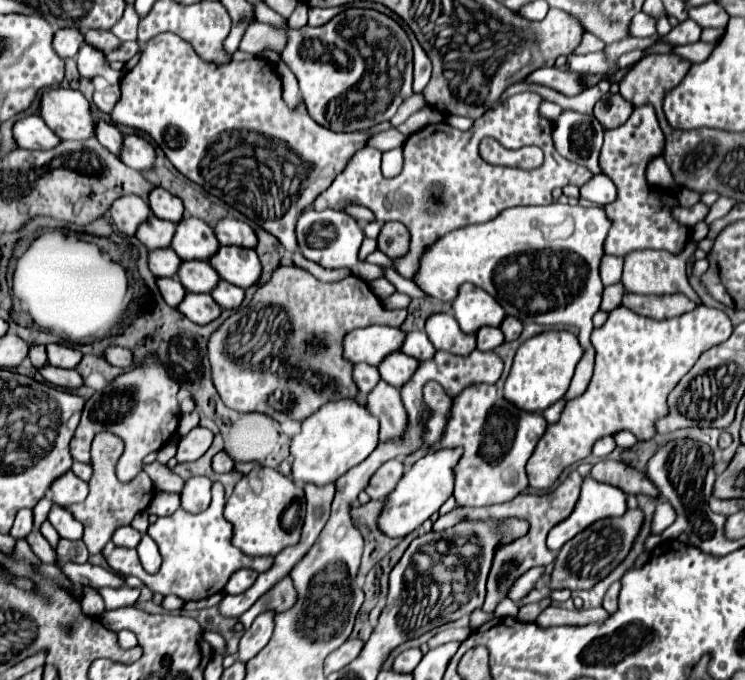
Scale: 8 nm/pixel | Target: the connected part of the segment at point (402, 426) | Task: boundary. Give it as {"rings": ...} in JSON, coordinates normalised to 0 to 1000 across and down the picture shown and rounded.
{"rings":[[[510,559],[494,579],[494,600],[497,606],[502,606],[502,612],[510,615],[510,647],[540,641],[540,635],[545,632],[545,603],[540,600],[540,588],[534,588],[534,571],[526,571],[515,559]]]}

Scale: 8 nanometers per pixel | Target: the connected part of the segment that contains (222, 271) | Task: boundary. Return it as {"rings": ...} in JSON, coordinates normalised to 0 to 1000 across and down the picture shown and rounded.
{"rings":[[[295,362],[293,371],[279,379],[279,385],[298,412],[322,424],[344,418],[349,406],[349,382],[338,365]]]}

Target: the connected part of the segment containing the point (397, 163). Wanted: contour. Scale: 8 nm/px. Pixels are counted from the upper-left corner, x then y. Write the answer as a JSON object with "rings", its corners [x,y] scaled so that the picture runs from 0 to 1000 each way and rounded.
{"rings":[[[534,216],[514,225],[511,250],[518,262],[534,259],[534,253],[540,250],[540,238],[542,238],[541,218]]]}

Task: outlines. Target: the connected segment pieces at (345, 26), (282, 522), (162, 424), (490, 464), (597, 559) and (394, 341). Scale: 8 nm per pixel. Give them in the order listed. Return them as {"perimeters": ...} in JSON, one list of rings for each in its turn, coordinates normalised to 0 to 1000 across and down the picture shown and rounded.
{"perimeters":[[[[467,12],[451,21],[432,38],[411,38],[403,44],[384,41],[387,68],[379,76],[379,88],[397,109],[403,121],[403,138],[413,168],[435,188],[448,194],[494,191],[510,179],[523,176],[534,156],[553,138],[553,65],[542,41],[523,24],[499,12]]],[[[344,688],[325,700],[301,747],[301,762],[314,774],[311,800],[333,818],[370,818],[379,806],[397,800],[403,794],[408,756],[411,735],[405,715],[368,688]]],[[[207,521],[193,524],[188,538],[161,550],[145,568],[158,568],[158,574],[137,574],[115,588],[107,624],[94,650],[94,665],[99,676],[118,679],[126,641],[132,635],[150,635],[169,650],[169,662],[156,685],[156,697],[164,709],[174,709],[191,691],[193,671],[223,656],[236,638],[242,568],[226,553],[215,526]]],[[[631,565],[607,585],[599,635],[577,659],[620,659],[620,674],[609,685],[609,729],[615,744],[674,741],[709,718],[706,679],[728,644],[736,621],[725,606],[703,606],[668,579],[663,565]]],[[[840,750],[832,762],[811,762],[792,771],[792,776],[776,782],[768,794],[762,794],[749,812],[744,824],[744,838],[738,847],[738,865],[765,865],[765,868],[789,868],[803,853],[816,847],[846,812],[846,803],[859,779],[862,753]]],[[[491,479],[470,485],[462,500],[462,526],[470,532],[491,532],[507,538],[518,518],[534,518],[534,506],[540,506],[540,485],[526,479]]]]}

